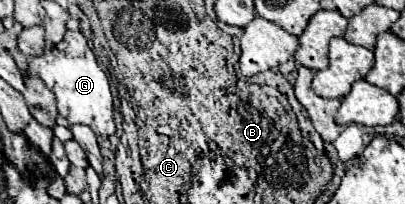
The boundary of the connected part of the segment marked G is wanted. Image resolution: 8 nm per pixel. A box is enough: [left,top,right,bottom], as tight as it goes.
[28,31,114,135]

